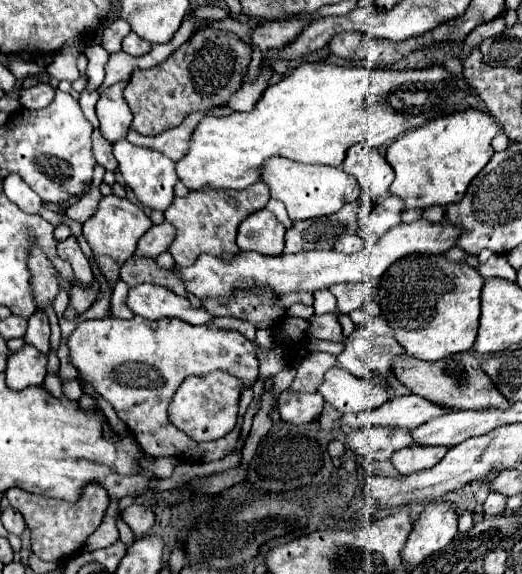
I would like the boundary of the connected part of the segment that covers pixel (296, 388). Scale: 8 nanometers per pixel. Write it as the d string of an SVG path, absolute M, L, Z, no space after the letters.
M315 352L313 356L305 358L305 364L297 368L295 380L291 382L291 392L317 392L319 384L323 382L323 374L337 364L337 358L327 352Z

